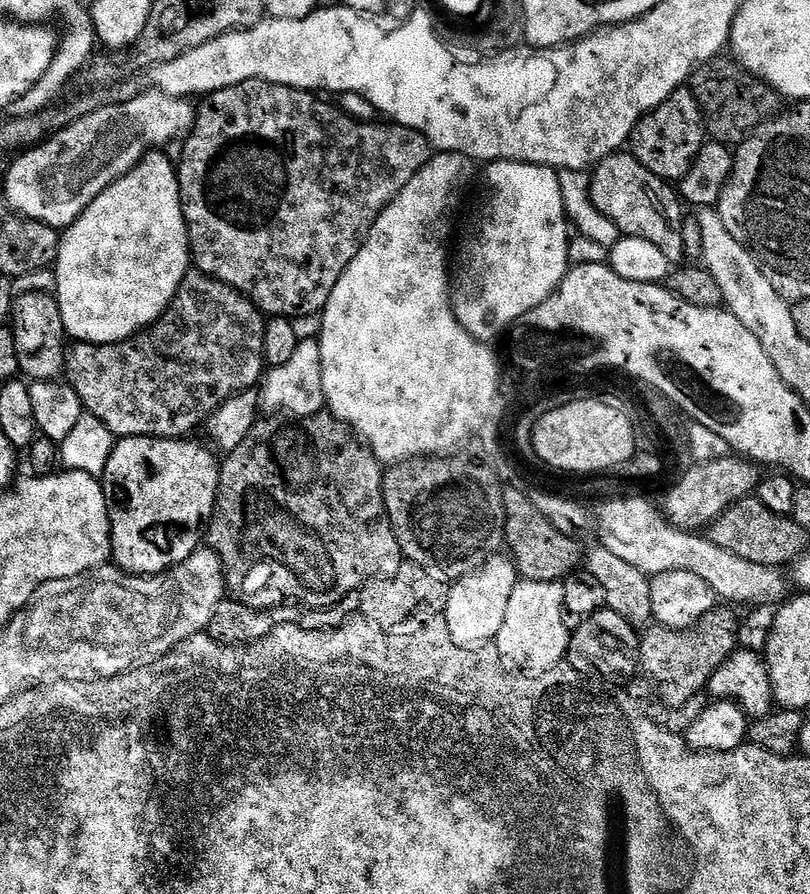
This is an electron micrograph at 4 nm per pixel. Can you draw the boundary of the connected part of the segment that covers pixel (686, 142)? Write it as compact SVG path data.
M685 86L678 89L665 104L649 112L636 125L636 129L632 131L630 152L638 158L638 162L642 162L642 166L646 166L646 170L653 172L658 179L679 182L691 170L705 141L704 115L701 114L696 104L691 87Z

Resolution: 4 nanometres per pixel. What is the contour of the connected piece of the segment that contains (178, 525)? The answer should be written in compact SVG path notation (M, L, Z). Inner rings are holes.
M126 436L115 441L115 448L109 456L109 462L105 466L102 475L104 493L108 499L108 517L112 527L112 557L114 564L117 564L124 574L133 576L158 576L162 572L168 572L171 568L176 568L182 562L186 562L201 547L203 538L206 536L206 526L211 525L213 515L216 511L216 498L220 495L220 470L221 461L216 461L215 451L207 452L200 444L195 444L195 439L181 438L178 440L159 440L153 436Z

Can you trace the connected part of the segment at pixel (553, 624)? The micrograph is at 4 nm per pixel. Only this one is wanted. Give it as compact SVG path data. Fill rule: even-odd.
M525 579L519 583L516 589L508 592L508 608L494 638L494 647L501 655L511 654L508 662L520 671L517 673L551 673L568 655L570 627L564 606L564 584L554 580L538 582Z

